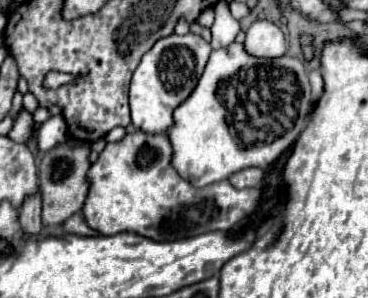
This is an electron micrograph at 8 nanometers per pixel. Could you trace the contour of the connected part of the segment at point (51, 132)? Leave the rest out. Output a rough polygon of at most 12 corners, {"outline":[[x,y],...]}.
{"outline":[[62,116],[38,128],[38,148],[50,150],[68,138]]}

